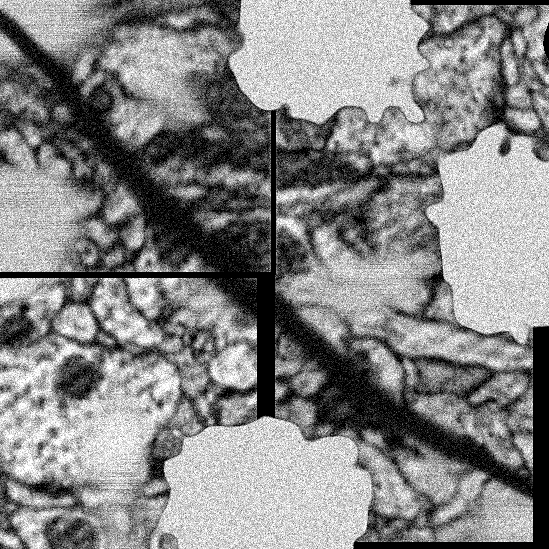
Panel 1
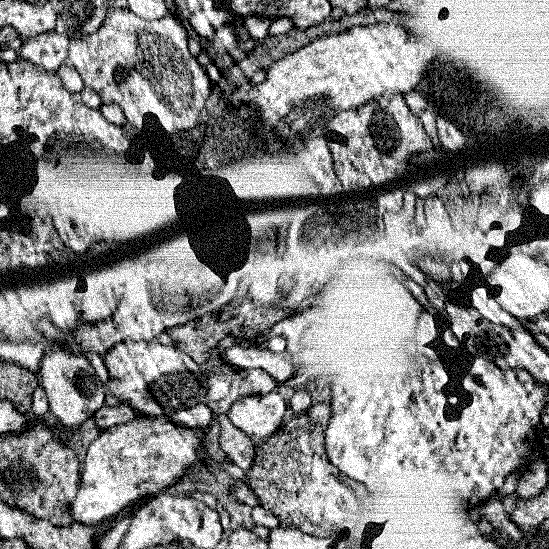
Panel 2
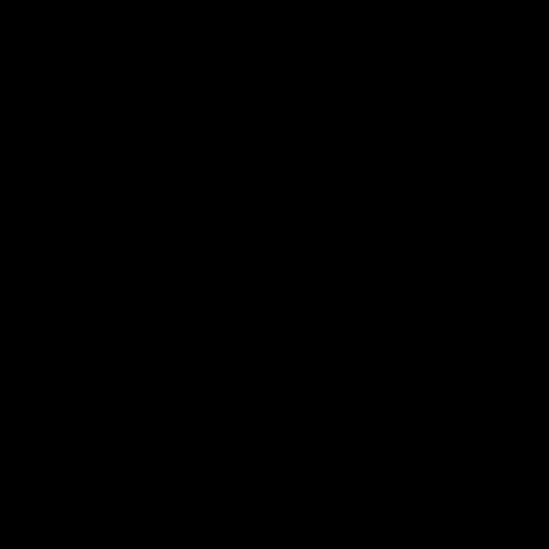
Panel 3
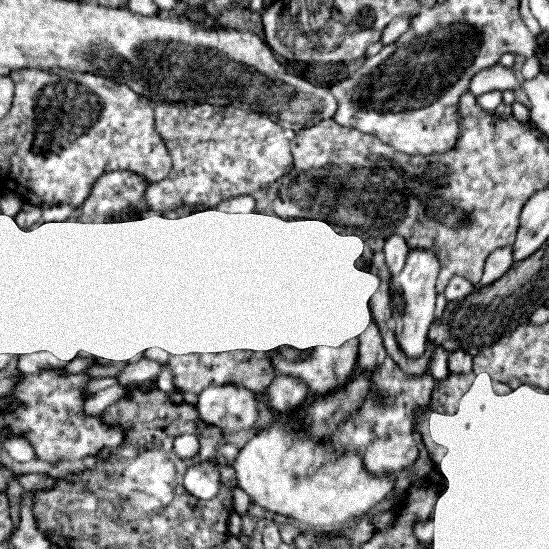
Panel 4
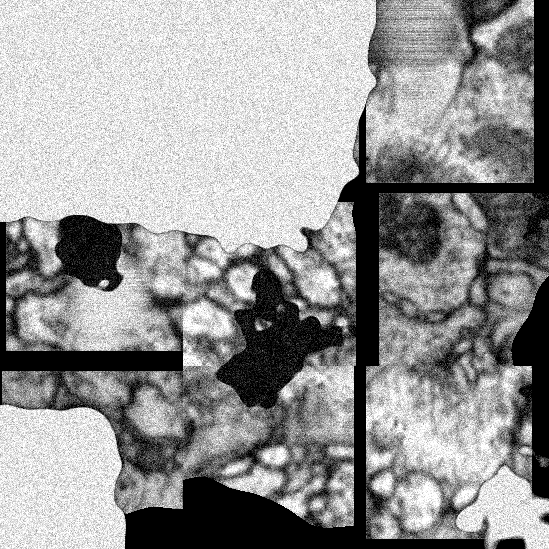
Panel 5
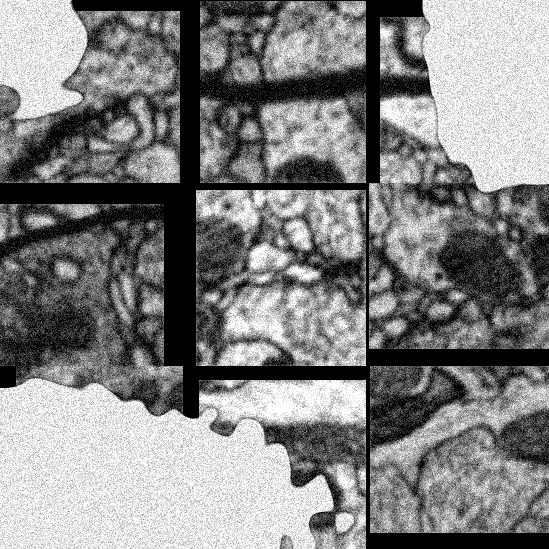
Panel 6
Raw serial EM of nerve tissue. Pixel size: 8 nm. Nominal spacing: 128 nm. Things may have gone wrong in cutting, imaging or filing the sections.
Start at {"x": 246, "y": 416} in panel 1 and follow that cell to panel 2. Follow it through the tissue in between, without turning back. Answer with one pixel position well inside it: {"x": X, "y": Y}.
{"x": 241, "y": 493}

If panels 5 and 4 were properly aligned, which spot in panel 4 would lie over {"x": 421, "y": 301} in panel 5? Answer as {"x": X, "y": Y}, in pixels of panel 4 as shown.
{"x": 61, "y": 185}

